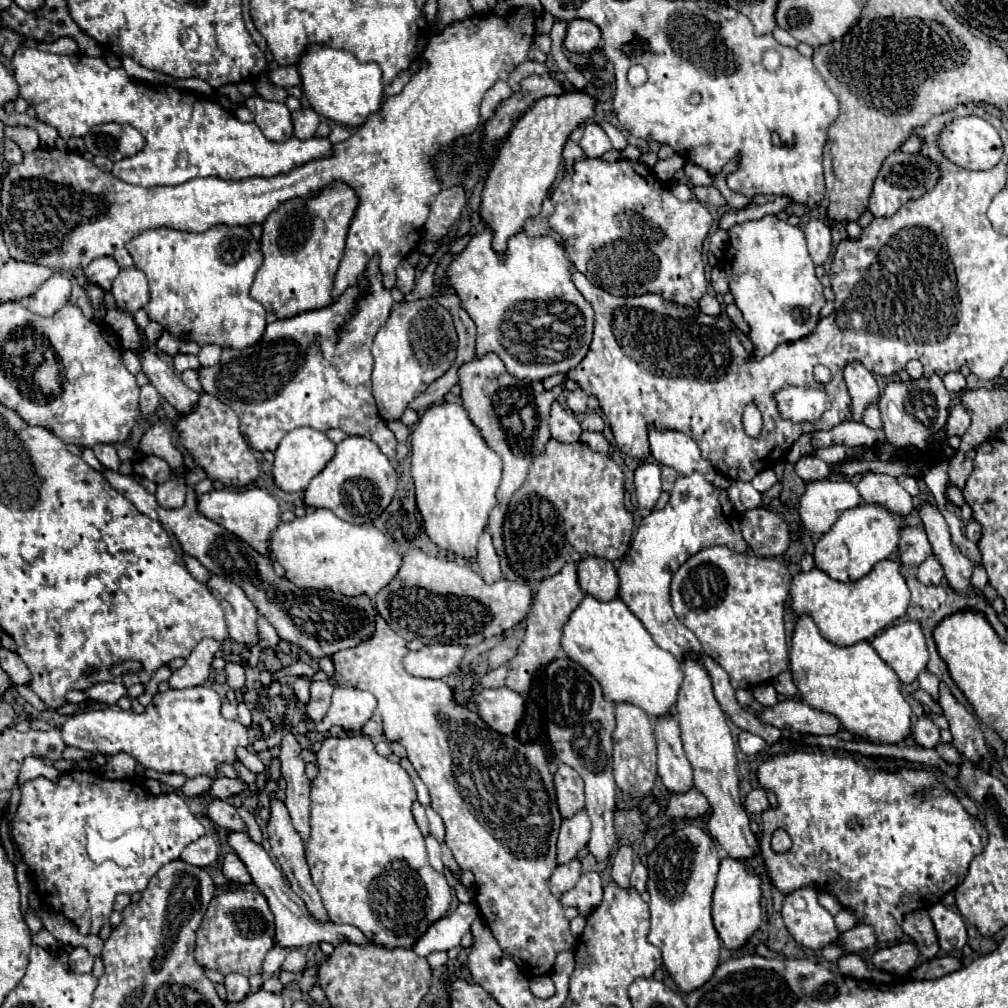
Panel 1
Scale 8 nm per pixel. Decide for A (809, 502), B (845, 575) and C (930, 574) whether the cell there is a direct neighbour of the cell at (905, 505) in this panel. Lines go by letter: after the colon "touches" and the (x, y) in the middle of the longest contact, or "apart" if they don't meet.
A: touches (857, 490)
B: touches (885, 509)
C: apart

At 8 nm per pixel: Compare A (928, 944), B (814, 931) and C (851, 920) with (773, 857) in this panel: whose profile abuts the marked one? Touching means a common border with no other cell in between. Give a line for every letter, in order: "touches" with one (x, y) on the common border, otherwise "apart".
A: touches (907, 913)
B: touches (802, 887)
C: touches (853, 913)

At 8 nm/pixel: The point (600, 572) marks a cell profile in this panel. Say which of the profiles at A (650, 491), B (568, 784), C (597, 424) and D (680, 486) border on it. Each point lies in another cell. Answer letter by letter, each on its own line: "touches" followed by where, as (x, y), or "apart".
A: apart
B: apart
C: apart
D: touches (619, 582)

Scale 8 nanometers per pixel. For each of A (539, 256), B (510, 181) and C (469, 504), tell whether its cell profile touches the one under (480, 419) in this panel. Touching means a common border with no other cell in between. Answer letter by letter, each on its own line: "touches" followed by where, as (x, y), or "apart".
A: touches (504, 366)
B: apart
C: touches (493, 451)

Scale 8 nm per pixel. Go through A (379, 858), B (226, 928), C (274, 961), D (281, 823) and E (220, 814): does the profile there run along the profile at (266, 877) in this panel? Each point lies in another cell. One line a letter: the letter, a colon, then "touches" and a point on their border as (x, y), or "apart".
A: touches (355, 927)
B: touches (271, 913)
C: touches (282, 946)
D: touches (299, 895)
E: touches (235, 830)

